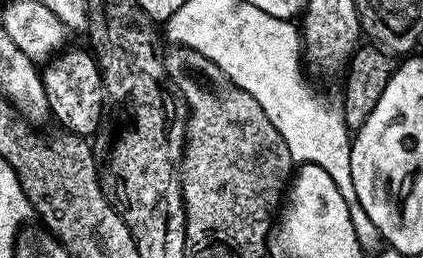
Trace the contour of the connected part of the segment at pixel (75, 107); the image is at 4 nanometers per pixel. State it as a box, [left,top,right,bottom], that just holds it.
[41,48,107,138]

